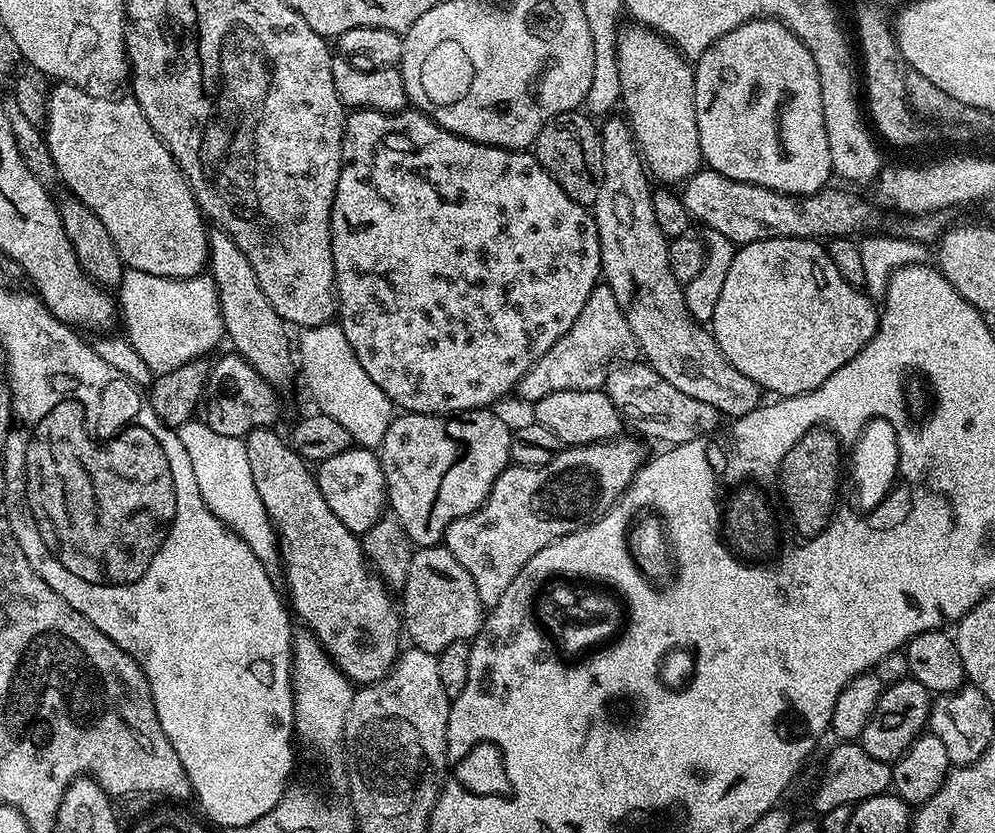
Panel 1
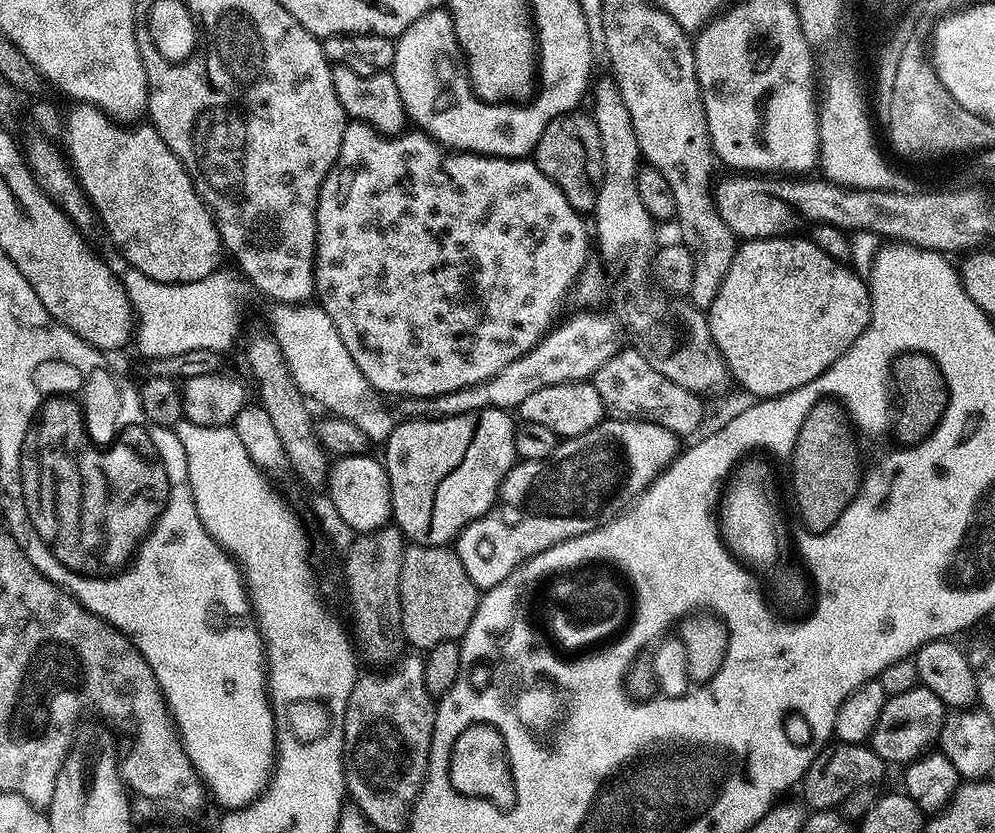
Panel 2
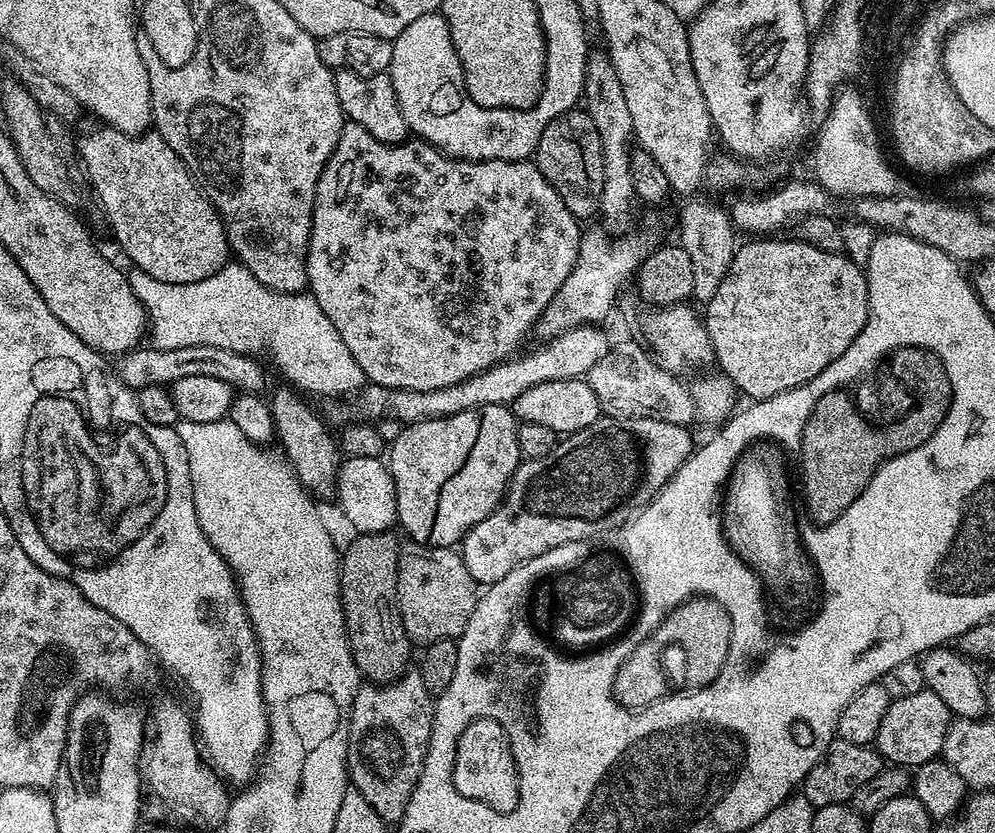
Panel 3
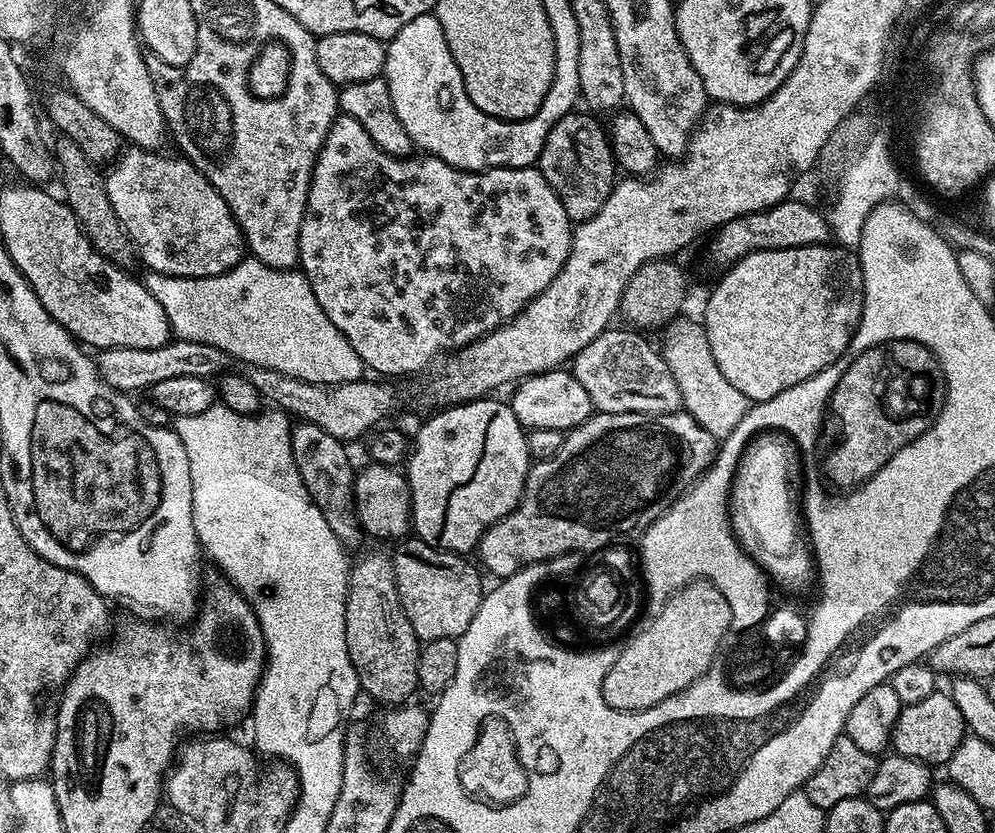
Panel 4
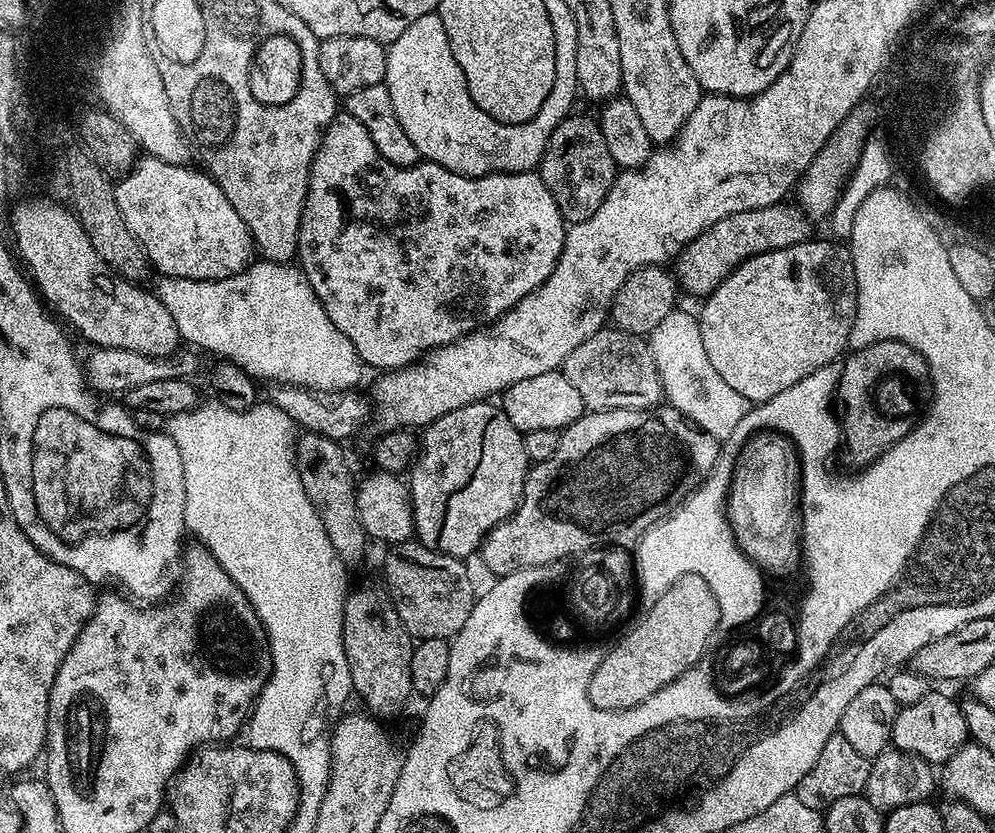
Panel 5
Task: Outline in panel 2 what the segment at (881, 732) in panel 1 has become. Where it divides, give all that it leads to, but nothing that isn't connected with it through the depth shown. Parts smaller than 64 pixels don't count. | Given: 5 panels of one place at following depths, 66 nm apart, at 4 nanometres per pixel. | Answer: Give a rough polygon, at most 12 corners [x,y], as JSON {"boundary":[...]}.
{"boundary":[[917,686],[889,696],[870,746],[907,766],[939,741],[946,705]]}

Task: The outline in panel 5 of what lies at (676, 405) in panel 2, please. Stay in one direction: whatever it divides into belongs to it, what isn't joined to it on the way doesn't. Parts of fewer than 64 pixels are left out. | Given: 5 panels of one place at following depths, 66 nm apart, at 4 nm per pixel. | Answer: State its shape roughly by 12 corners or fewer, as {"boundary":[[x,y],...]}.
{"boundary":[[600,328],[566,358],[590,412],[655,409],[649,341]]}

